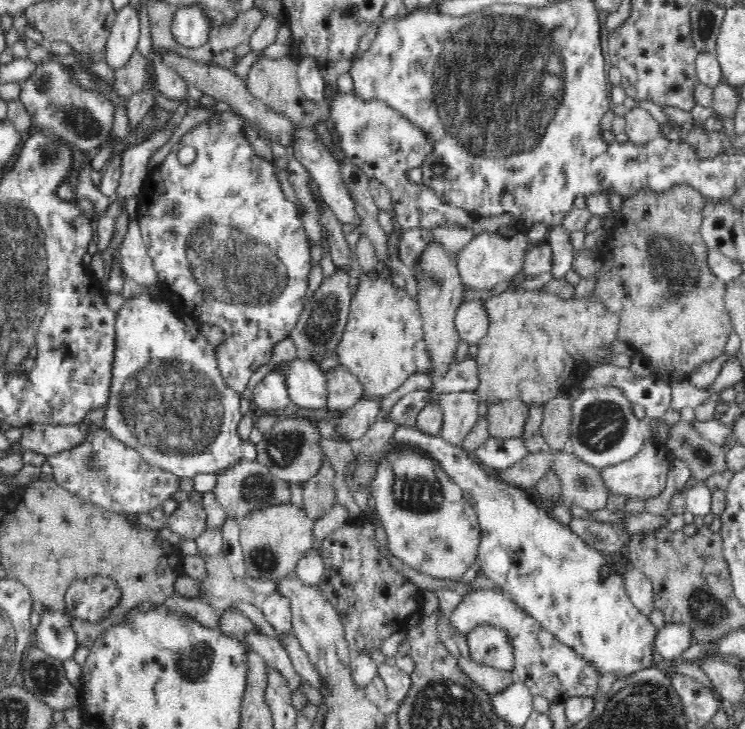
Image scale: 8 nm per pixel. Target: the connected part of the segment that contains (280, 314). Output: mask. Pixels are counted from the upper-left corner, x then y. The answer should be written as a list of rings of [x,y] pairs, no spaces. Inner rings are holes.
[[[234,111],[231,113],[222,113],[212,117],[209,122],[200,124],[184,134],[180,138],[180,141],[172,146],[164,161],[157,167],[147,171],[139,197],[138,216],[136,218],[138,228],[142,232],[144,244],[148,250],[148,255],[154,263],[162,295],[168,299],[169,303],[176,310],[180,313],[188,314],[200,325],[214,324],[222,328],[224,342],[218,344],[216,347],[212,346],[212,349],[214,349],[214,358],[216,358],[216,364],[218,364],[218,370],[220,371],[220,375],[222,375],[222,379],[224,379],[224,382],[228,384],[230,389],[237,393],[244,392],[248,388],[248,379],[252,376],[253,372],[256,372],[260,366],[264,366],[264,364],[270,362],[274,347],[289,338],[291,330],[298,320],[302,306],[304,306],[304,298],[310,292],[308,272],[310,272],[311,261],[311,246],[308,242],[308,234],[305,232],[296,204],[286,199],[282,191],[280,178],[274,172],[272,162],[267,161],[263,157],[258,157],[254,153],[254,149],[246,141],[242,132],[244,122],[245,120],[241,116],[237,116]],[[183,146],[192,146],[197,152],[195,160],[191,164],[184,165],[178,161],[178,151]],[[280,260],[286,266],[286,276],[288,276],[288,284],[282,288],[282,294],[280,294]],[[268,270],[274,274],[272,278],[266,274]]]

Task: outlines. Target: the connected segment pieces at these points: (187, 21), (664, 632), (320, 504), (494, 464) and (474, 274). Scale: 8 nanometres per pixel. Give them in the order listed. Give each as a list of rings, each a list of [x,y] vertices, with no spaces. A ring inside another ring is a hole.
[[[196,1],[178,7],[173,20],[174,37],[178,43],[194,49],[206,47],[216,24],[214,12],[206,2]]]
[[[666,623],[652,638],[652,648],[667,659],[676,659],[692,643],[686,627]]]
[[[323,456],[317,474],[301,484],[303,507],[310,517],[322,518],[337,503],[334,477],[335,472],[330,460]]]
[[[520,436],[490,437],[473,455],[485,468],[506,469],[529,456],[528,447]]]
[[[486,231],[474,236],[470,244],[462,248],[457,261],[462,282],[470,290],[490,290],[498,282],[512,279],[523,270],[530,247],[528,235],[523,232],[513,232],[508,238]]]

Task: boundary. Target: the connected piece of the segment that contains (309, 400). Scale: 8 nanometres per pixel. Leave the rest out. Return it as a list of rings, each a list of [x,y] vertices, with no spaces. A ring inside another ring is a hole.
[[[296,358],[293,363],[282,366],[282,374],[286,376],[292,402],[299,407],[318,410],[327,406],[327,373],[318,364]]]

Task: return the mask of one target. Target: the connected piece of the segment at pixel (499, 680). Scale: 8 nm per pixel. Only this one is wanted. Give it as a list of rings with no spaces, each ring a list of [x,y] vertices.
[[[460,658],[457,663],[460,672],[487,695],[500,692],[502,688],[506,688],[514,680],[514,673],[481,665],[475,663],[472,659]]]

